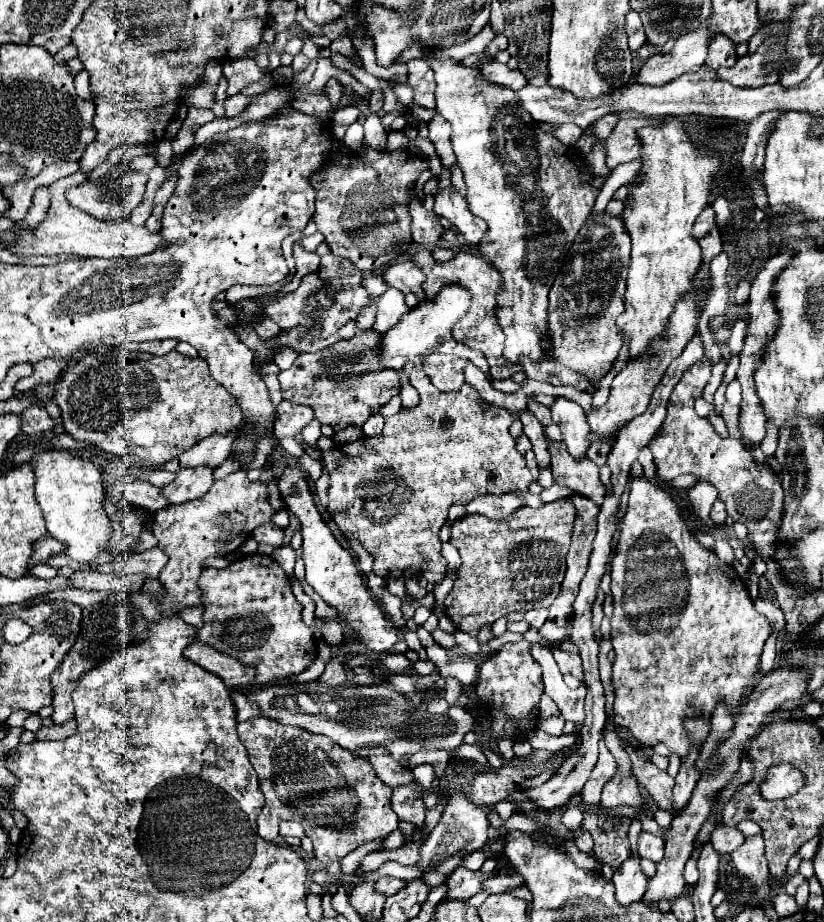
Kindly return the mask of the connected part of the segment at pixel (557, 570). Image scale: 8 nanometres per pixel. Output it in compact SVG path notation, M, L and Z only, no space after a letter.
M572 501L548 503L540 509L524 507L504 519L468 515L452 525L450 543L462 557L462 567L444 605L446 615L458 631L472 637L482 625L492 625L498 617L528 609L530 601L552 603L566 573L566 553L572 537L576 507Z

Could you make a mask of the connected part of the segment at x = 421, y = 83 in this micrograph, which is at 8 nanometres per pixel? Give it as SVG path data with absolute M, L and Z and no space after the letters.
M414 59L408 63L408 71L410 71L408 83L414 89L414 103L426 109L434 109L436 81L434 81L432 67L422 59Z

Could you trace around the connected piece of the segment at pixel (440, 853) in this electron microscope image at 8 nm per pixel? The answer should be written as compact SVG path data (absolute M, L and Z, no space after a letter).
M454 793L450 797L442 821L434 827L434 831L430 833L430 837L426 839L426 843L420 849L420 865L424 869L428 869L428 873L424 875L428 885L432 885L432 887L442 885L442 881L446 881L446 877L458 867L462 857L474 853L486 845L488 833L490 833L488 815L492 811L494 809L490 809L490 807L472 803L464 793Z

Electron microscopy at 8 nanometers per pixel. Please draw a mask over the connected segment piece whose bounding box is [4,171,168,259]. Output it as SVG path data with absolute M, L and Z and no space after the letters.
M76 171L70 177L64 177L56 183L50 185L50 193L52 193L52 203L48 209L46 219L40 223L40 227L34 233L22 233L18 243L8 243L4 245L6 249L14 251L14 253L22 253L22 255L60 255L60 253L72 253L72 255L80 255L80 257L104 257L104 259L114 259L114 257L140 257L140 255L148 255L156 249L166 247L168 243L162 239L160 233L152 233L146 227L134 227L128 221L122 223L114 223L114 221L98 221L92 215L70 207L66 201L66 189L70 185L78 185L88 181L86 173Z

